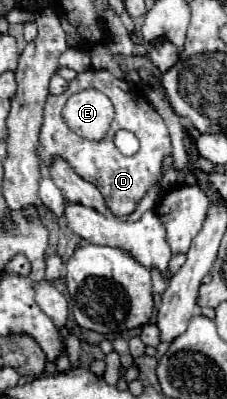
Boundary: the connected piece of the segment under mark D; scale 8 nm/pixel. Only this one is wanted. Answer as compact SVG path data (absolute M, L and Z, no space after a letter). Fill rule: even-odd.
M87 69L83 73L77 73L77 77L69 81L69 87L61 95L49 95L47 97L47 103L43 109L43 125L41 125L41 133L39 133L39 147L37 147L41 167L51 167L51 163L55 159L65 159L69 163L69 167L79 177L83 177L85 181L95 183L95 187L99 187L99 191L103 193L103 197L107 201L107 207L117 217L129 215L135 209L135 205L139 203L139 199L145 195L145 191L149 187L153 187L153 183L157 181L157 175L161 173L163 157L167 153L171 153L171 139L169 139L169 129L167 129L163 117L149 105L149 101L135 87L131 87L123 79L113 77L109 71ZM83 89L97 89L97 91L105 93L117 109L115 121L111 123L111 129L97 143L79 137L75 131L71 131L65 125L65 121L61 117L61 109L63 109L65 101L73 93L83 91ZM119 129L133 131L139 137L141 149L135 155L125 157L115 147L113 137Z

